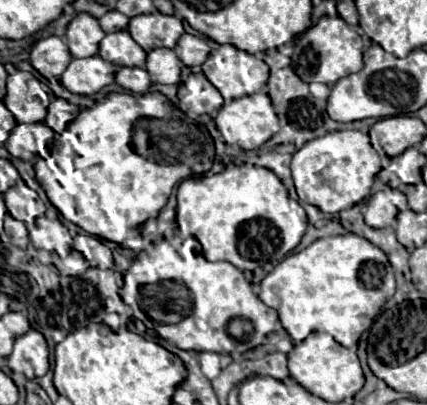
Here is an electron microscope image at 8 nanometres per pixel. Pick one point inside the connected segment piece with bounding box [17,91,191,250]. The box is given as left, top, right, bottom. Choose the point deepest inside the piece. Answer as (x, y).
(90, 169)

